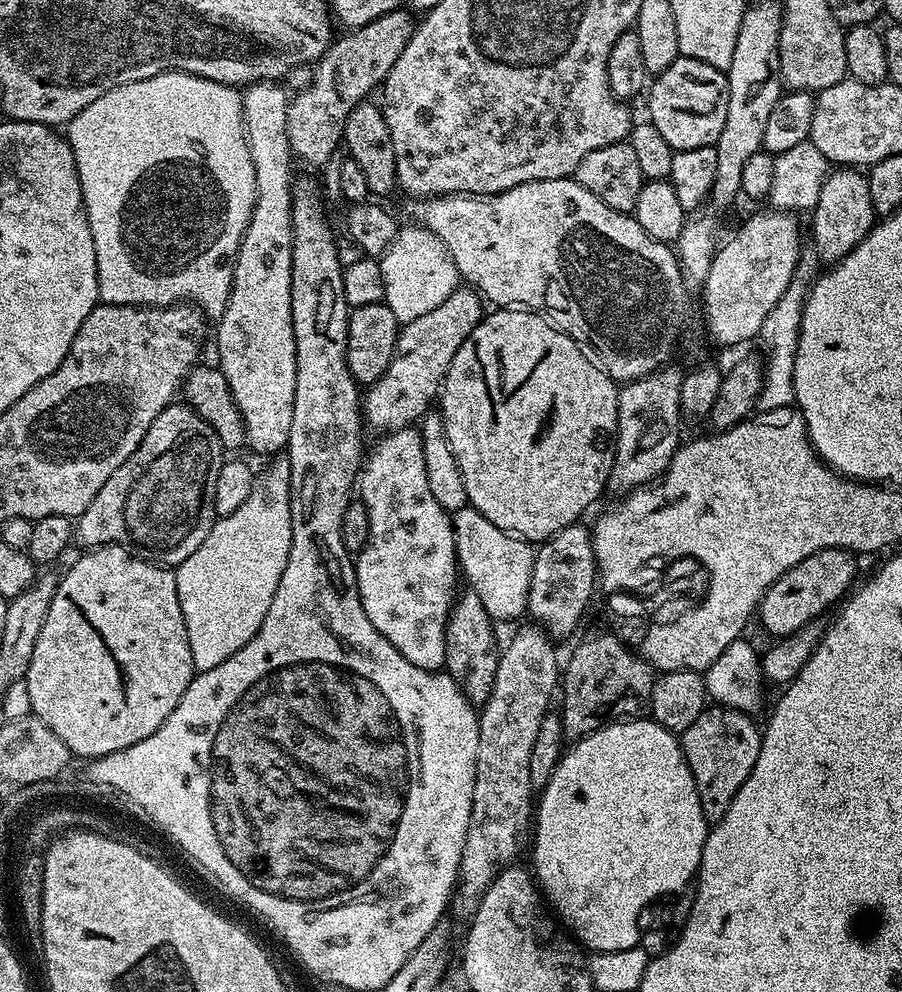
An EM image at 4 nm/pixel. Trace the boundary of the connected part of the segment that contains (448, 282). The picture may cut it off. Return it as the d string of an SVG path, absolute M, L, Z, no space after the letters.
M401 227L394 242L390 242L384 255L379 257L384 287L382 302L390 306L394 318L402 326L442 306L442 302L446 302L446 298L450 298L450 294L454 294L461 283L460 272L454 266L443 242L430 230L411 227Z

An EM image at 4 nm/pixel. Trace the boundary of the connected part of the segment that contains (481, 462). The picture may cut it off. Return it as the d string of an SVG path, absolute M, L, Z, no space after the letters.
M502 308L492 310L458 346L458 354L454 354L454 362L450 362L450 370L444 375L444 382L438 397L438 415L444 419L446 438L450 442L450 450L454 450L454 458L458 462L458 470L462 470L462 482L466 482L466 494L471 507L476 508L494 526L511 532L529 542L543 542L554 534L558 534L566 526L577 523L580 515L599 498L605 495L610 478L612 464L616 460L616 431L618 430L618 398L620 388L617 381L609 378L566 333L560 332L548 323L545 317L529 312L523 308Z

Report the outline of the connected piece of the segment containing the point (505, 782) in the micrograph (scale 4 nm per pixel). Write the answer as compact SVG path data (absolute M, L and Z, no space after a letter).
M529 625L522 627L507 646L503 647L495 675L494 690L490 690L490 698L478 712L480 717L478 758L474 774L474 798L470 806L470 826L466 830L460 869L456 874L456 886L450 901L451 911L454 910L456 915L464 918L471 918L476 913L481 898L494 882L494 878L515 861L512 859L516 856L520 835L523 834L527 824L529 827L534 806L534 786L530 782L530 750L534 750L534 738L538 738L538 726L542 726L542 718L550 711L551 704L548 703L551 702L555 692L557 695L560 662L556 660L551 637L537 625Z

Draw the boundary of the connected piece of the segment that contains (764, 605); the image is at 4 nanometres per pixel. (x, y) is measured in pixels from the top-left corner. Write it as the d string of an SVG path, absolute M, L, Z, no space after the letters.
M823 548L810 554L810 558L802 558L798 566L786 570L782 578L772 583L760 599L758 620L760 616L761 626L772 638L779 638L794 634L794 630L806 626L811 620L820 620L823 612L831 604L839 605L853 587L857 579L855 559L857 557L847 548Z

